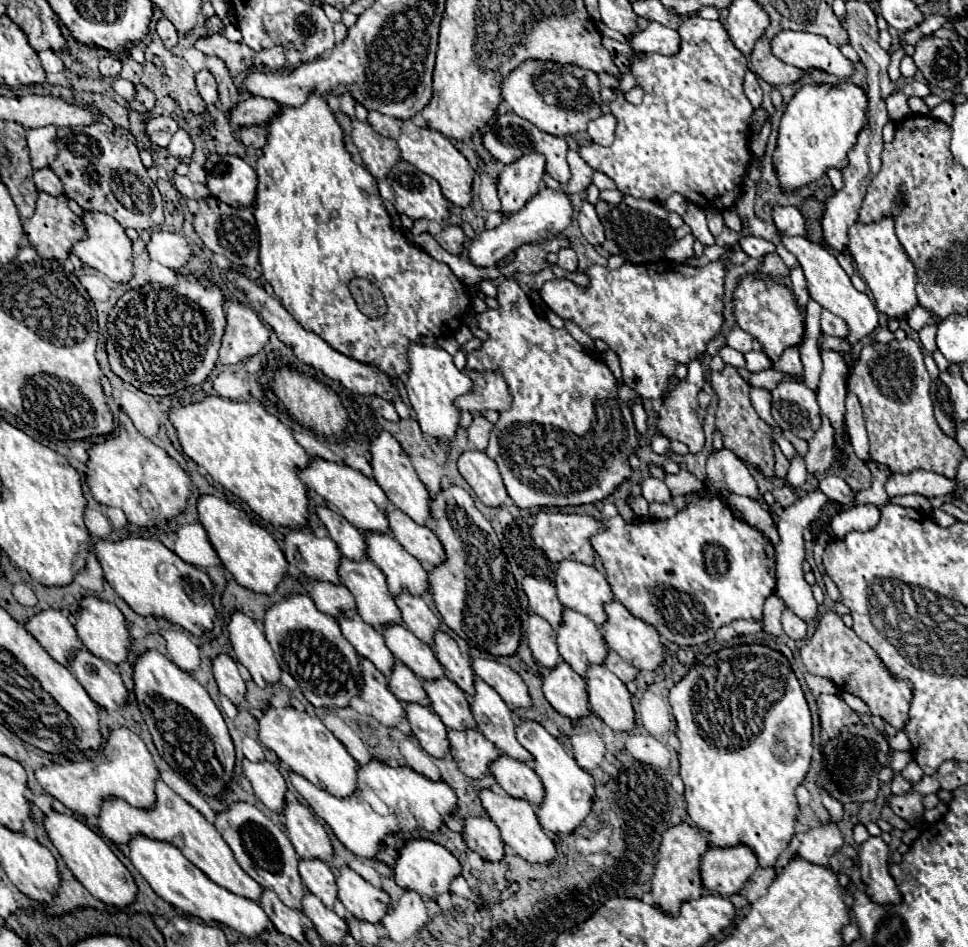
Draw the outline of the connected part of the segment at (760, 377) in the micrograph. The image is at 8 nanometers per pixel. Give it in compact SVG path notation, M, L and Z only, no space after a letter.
M772 368L768 370L762 370L762 372L756 372L756 374L750 374L748 378L748 384L750 386L756 386L756 388L764 388L764 390L772 390L780 380L800 380L800 378L792 378L792 376L786 376L782 372L776 372Z

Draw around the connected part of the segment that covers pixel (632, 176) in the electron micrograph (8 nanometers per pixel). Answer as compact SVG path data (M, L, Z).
M690 16L680 24L678 34L682 36L678 54L660 56L640 52L630 58L630 72L636 78L636 86L644 90L642 102L630 104L624 92L614 88L616 98L608 104L610 112L616 118L614 142L610 146L590 142L586 146L580 146L578 154L590 168L610 176L620 192L634 198L662 202L670 194L678 192L702 210L726 210L736 204L746 170L752 162L748 142L750 118L754 110L742 92L746 58L744 54L740 54L740 50L736 50L736 46L732 46L728 32L718 20L714 22L700 16Z

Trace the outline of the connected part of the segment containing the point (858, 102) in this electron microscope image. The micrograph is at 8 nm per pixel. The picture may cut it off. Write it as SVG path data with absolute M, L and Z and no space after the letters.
M806 84L788 102L780 120L778 148L774 152L774 168L784 190L796 190L818 180L828 168L842 170L848 164L848 152L856 146L858 132L868 124L868 94L856 84L848 84L848 90L838 90L830 84Z

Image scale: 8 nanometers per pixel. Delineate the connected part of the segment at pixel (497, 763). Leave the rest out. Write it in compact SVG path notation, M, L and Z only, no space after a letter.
M500 754L494 762L490 762L490 774L514 798L522 798L530 804L540 804L544 798L544 788L534 768L522 760L516 760L508 754Z

